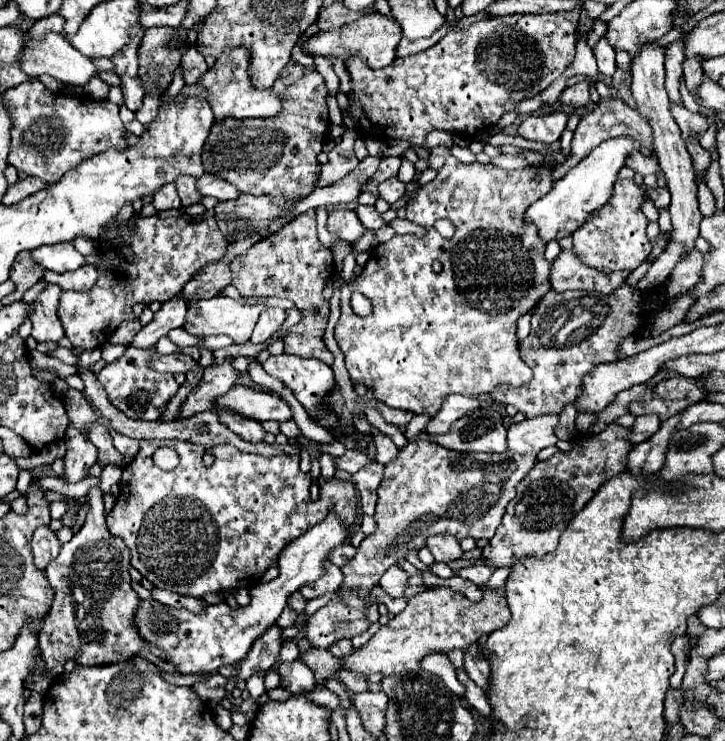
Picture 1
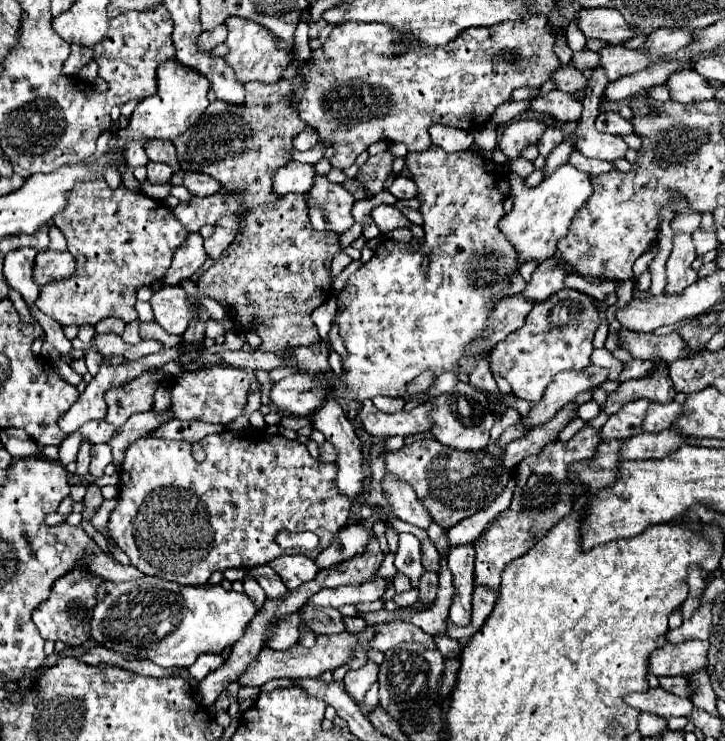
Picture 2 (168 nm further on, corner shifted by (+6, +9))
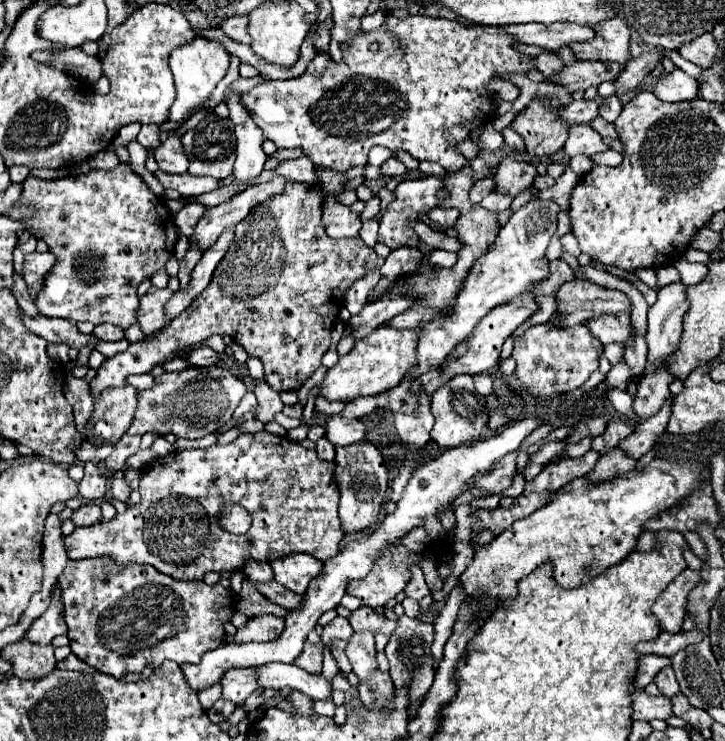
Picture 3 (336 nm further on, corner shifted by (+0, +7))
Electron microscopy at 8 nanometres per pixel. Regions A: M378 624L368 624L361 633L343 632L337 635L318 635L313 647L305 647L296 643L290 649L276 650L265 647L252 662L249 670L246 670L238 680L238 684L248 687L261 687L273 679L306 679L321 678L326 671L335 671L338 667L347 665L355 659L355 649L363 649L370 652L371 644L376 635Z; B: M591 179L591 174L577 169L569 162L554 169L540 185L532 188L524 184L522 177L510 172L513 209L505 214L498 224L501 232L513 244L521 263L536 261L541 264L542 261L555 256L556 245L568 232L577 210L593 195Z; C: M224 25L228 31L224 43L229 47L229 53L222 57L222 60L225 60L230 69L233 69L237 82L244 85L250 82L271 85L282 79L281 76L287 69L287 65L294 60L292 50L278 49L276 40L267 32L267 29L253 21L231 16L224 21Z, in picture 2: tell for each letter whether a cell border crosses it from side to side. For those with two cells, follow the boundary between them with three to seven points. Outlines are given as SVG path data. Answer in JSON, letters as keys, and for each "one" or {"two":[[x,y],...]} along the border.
{"A":"one","B":"one","C":"one"}

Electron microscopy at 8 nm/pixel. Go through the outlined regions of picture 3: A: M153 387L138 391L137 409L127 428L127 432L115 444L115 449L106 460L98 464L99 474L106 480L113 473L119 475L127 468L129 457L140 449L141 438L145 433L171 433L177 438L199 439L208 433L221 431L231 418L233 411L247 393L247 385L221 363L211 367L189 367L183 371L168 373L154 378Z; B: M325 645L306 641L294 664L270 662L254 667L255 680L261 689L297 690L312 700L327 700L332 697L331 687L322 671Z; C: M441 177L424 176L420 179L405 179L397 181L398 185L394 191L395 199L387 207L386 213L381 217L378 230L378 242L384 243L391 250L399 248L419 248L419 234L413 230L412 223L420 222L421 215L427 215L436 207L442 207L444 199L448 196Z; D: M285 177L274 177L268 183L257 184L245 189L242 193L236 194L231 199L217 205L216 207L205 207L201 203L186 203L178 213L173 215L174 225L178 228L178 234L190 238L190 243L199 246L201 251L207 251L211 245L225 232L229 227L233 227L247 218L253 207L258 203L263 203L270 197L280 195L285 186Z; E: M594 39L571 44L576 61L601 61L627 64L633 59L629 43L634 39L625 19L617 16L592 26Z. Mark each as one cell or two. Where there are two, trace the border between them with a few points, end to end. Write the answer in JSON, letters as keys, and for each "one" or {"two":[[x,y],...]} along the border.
{"A":"one","B":{"two":[[293,664],[313,674],[320,673]]},"C":"one","D":{"two":[[206,207],[197,222],[190,237]]},"E":"one"}

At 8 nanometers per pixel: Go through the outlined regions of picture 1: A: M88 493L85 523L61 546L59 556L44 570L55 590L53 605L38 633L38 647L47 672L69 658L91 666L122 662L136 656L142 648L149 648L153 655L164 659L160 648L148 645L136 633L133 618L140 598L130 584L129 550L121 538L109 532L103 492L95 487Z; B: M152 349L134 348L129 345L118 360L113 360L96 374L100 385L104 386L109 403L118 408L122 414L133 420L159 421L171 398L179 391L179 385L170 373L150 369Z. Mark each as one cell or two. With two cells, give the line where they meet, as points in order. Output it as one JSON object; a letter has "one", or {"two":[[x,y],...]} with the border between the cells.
{"A":"one","B":"one"}

